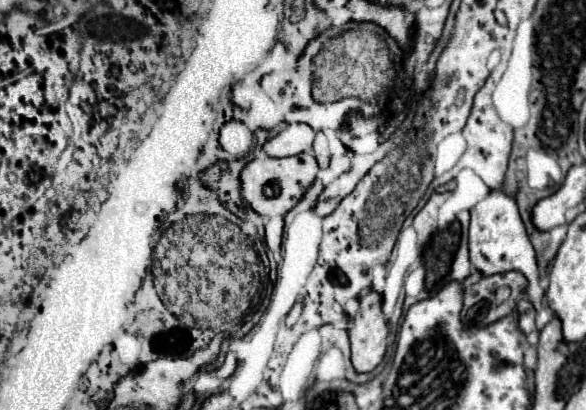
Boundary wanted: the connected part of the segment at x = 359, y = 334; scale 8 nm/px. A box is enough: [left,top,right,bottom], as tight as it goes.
[350,291,388,373]

